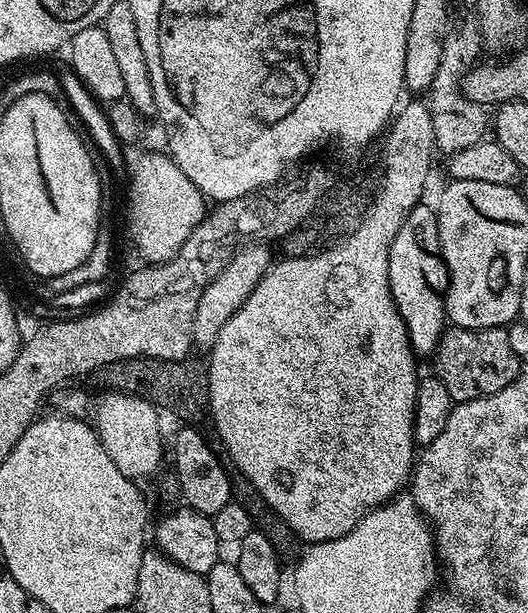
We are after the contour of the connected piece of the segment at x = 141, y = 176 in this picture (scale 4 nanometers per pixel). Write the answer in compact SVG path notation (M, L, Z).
M169 153L146 154L139 160L130 178L130 222L134 225L134 242L147 263L157 264L173 258L207 213L206 195L180 172Z

